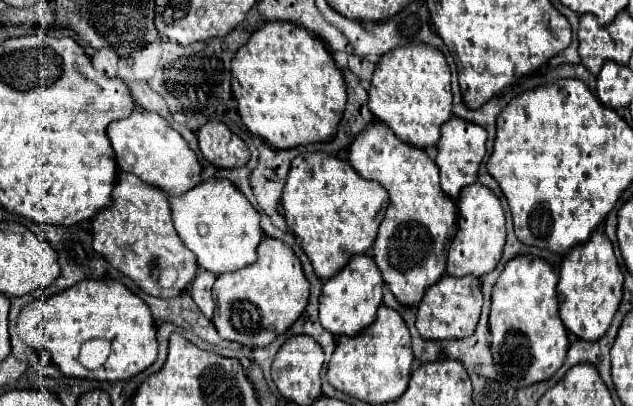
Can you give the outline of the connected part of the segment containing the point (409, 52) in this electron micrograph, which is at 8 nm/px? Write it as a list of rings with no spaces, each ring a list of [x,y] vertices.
[[[402,46],[384,54],[374,70],[368,92],[368,108],[376,120],[384,122],[402,142],[428,148],[440,138],[440,128],[452,118],[450,68],[440,50],[432,46]]]

